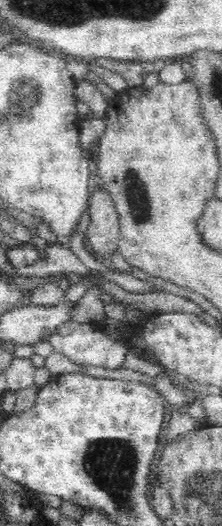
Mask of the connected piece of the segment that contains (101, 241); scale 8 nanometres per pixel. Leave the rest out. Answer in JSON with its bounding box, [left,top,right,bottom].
[86,184,119,260]

